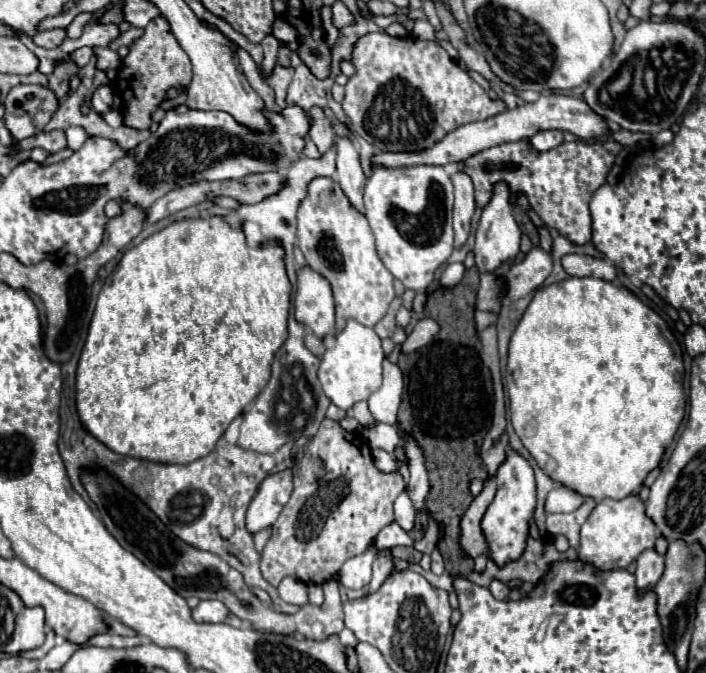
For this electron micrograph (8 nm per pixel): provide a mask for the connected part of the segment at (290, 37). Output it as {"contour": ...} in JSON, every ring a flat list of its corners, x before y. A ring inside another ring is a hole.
{"contour":[[277,18,275,24,273,24,273,36,281,42,297,42,299,36,297,36,297,30,283,18]]}

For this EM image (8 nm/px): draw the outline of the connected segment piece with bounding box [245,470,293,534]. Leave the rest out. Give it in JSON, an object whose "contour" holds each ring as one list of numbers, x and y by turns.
{"contour":[[291,470,267,476,259,486,257,496,249,504,247,520,245,520,247,530,251,534,257,534,259,530,265,530,265,528,273,526,279,512,287,504,289,496,291,496,291,490,293,490]]}

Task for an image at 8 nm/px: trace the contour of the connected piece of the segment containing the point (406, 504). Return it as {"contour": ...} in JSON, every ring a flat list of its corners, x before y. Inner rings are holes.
{"contour":[[401,492,399,498,395,500,395,520,401,528,405,528,407,532,413,528,413,520,415,520,415,510,413,504,409,500,407,492]]}

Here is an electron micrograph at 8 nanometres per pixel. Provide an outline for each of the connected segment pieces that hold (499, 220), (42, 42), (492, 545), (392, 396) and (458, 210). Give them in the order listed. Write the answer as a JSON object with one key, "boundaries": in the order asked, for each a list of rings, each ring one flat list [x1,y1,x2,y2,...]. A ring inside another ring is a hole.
{"boundaries":[[[497,184,493,192,493,200,483,208,481,222,475,232,475,264,479,272,495,272,503,262,509,262,519,254,519,244,521,244,521,230,511,214,511,204,509,204,509,190,505,184]],[[47,18,43,19,38,25,38,32,41,34,35,34,35,44,37,46,41,46,41,48,57,48,63,40,65,40,65,36,67,36,67,30,65,28,55,28,55,30,45,30,42,32,43,25,46,25,46,22,50,22]],[[507,450,505,462,499,466,497,474,497,494,491,506,487,508,483,516,483,532,489,540,489,556,503,566,505,562,517,560,525,548,525,540,529,534,529,518,533,516,535,510,535,474,531,464,517,452,517,450]],[[385,360,383,364,383,384,377,392,369,396,369,410,377,422,395,424,397,422,397,410,401,404,401,392,403,392,403,376,399,366]],[[457,172,451,176,455,186,455,208,453,208,453,230,455,230,455,248,459,250,471,232,471,218,475,214,475,198,473,198,473,182,465,172]]]}

